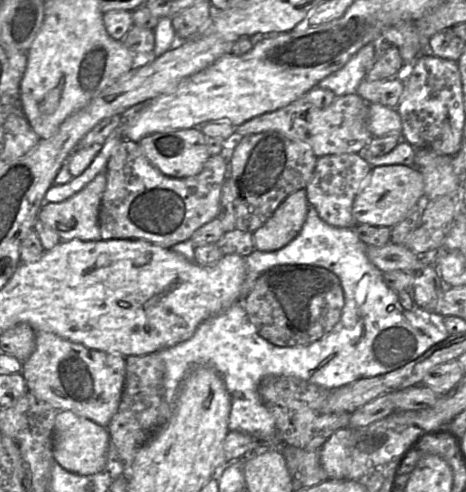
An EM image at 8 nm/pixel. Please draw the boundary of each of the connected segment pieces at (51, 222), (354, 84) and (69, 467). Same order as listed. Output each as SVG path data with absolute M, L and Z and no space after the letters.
M102 171L82 190L70 198L59 203L44 202L37 219L53 230L61 241L73 239L82 241L100 240L99 212L106 182L106 171Z
M369 43L352 56L341 69L321 80L318 86L331 90L336 97L355 94L360 83L366 79L374 61L374 44Z
M72 411L57 413L53 432L53 456L65 470L83 476L99 473L106 465L109 446L107 428Z

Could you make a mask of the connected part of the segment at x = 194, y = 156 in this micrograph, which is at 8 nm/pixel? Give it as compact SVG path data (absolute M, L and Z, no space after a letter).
M200 128L158 132L144 137L138 143L148 161L161 173L172 178L188 178L197 175L210 157L207 137Z

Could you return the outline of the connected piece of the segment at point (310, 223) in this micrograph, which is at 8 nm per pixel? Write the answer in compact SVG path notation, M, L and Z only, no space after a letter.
M309 204L305 223L304 223L301 231L299 232L299 234L291 242L289 242L283 248L276 250L276 251L272 251L272 252L263 252L263 251L259 251L259 250L255 249L249 256L245 257L246 276L245 276L245 280L244 280L244 283L242 286L242 297L245 297L250 293L250 291L253 289L255 281L264 272L266 272L267 270L269 270L275 266L279 266L279 265L313 265L313 266L323 267L323 268L328 269L331 272L333 272L338 277L338 279L341 283L342 289L343 289L343 293L344 293L344 306L343 306L341 317L340 317L339 321L334 326L334 328L320 340L315 341L311 344L307 344L305 346L294 346L294 347L276 346L276 345L268 342L264 338L262 338L257 333L257 330L254 327L254 325L249 321L249 318L248 318L247 313L244 308L243 300L240 300L240 301L234 303L231 307L229 307L227 310L223 311L222 313L203 321L189 339L187 339L183 342L180 342L174 346L164 348L158 352L155 352L159 355L159 358L163 361L164 368L165 368L163 399L162 399L162 403L161 403L160 411L159 411L159 426L164 425L171 417L174 407L175 407L175 403L176 403L176 400L178 397L180 387L183 383L183 380L188 375L188 373L195 367L207 366L207 367L214 369L221 376L221 378L225 384L225 387L230 395L231 410L230 410L229 421L228 421L229 431L244 432L244 433L252 436L254 439L256 439L260 443L260 445L264 445L264 443L281 443L280 441L277 440L277 429L276 429L276 425L275 425L274 416L265 407L265 405L263 404L261 397L258 393L259 383L261 382L261 380L264 377L266 377L268 375L293 376L293 377L302 379L304 381L307 381L309 383L323 387L325 389L332 390L332 389L339 388L344 385L353 383L362 378L375 377L375 376L379 376L379 375L394 371L394 370L406 365L407 363L417 359L422 354L424 354L428 349L430 349L432 346L445 340L448 336L450 336L446 332L444 327L442 327L441 325L436 325L433 322L434 318L427 318L425 313L420 312L419 309L417 307L415 307L415 303L414 303L414 310L405 310L401 306L401 304L398 301L399 300L398 293L396 293L395 291L390 289L385 284L385 282L383 280L383 273L378 268L376 268L368 259L367 254L366 254L366 248L367 248L367 246L357 236L357 234L355 232L355 227L338 228L338 227L330 226L329 224L325 223L319 217L316 209Z

